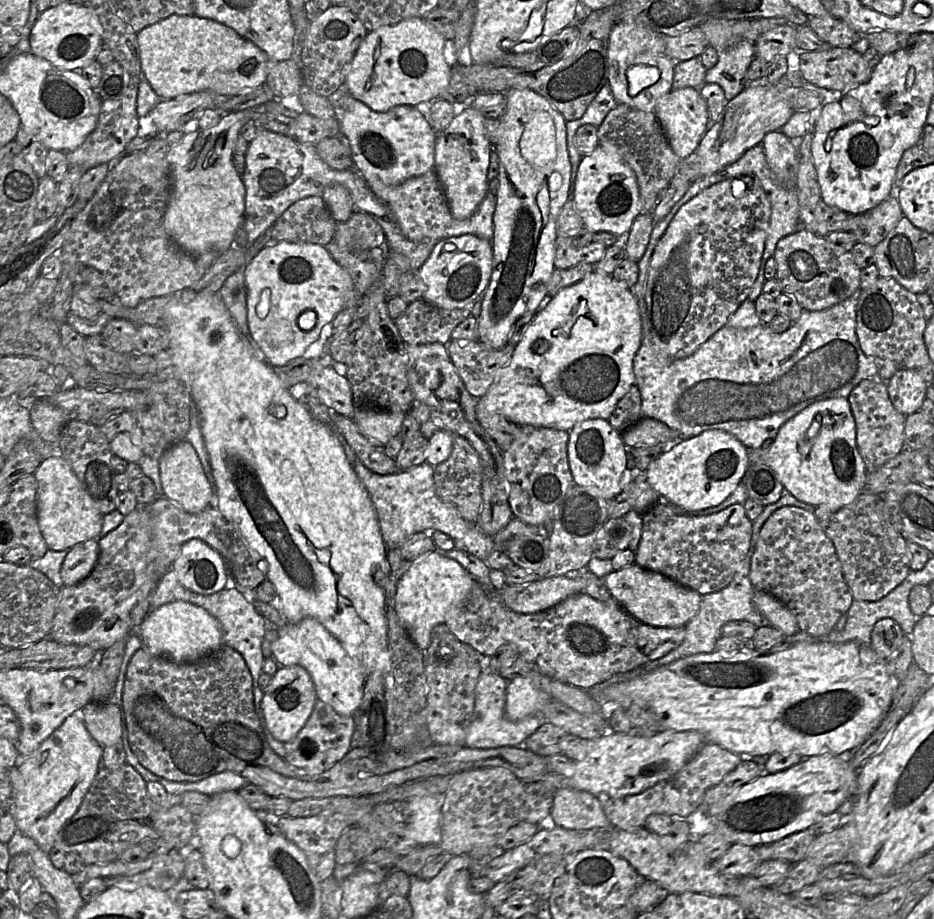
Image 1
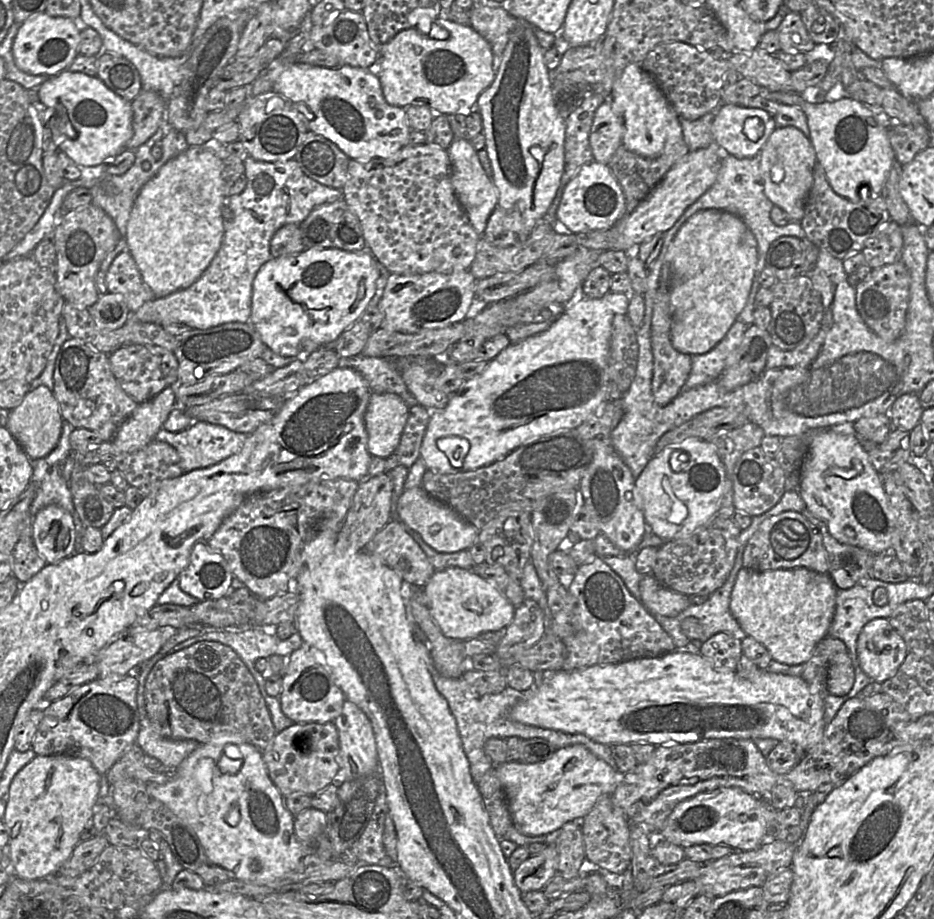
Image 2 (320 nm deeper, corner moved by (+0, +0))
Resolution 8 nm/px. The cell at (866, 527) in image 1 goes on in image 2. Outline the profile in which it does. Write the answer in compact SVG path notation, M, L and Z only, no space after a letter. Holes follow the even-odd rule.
M808 509L803 510L805 518L817 527L828 553L828 574L838 589L849 589L860 579L870 578L869 568L872 556L869 551L837 541L829 532L827 524Z

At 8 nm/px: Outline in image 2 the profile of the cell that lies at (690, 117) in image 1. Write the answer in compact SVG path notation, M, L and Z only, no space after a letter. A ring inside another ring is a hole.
M721 104L715 111L712 122L714 141L723 153L729 153L739 159L758 156L776 128L774 118L767 111L734 104Z

